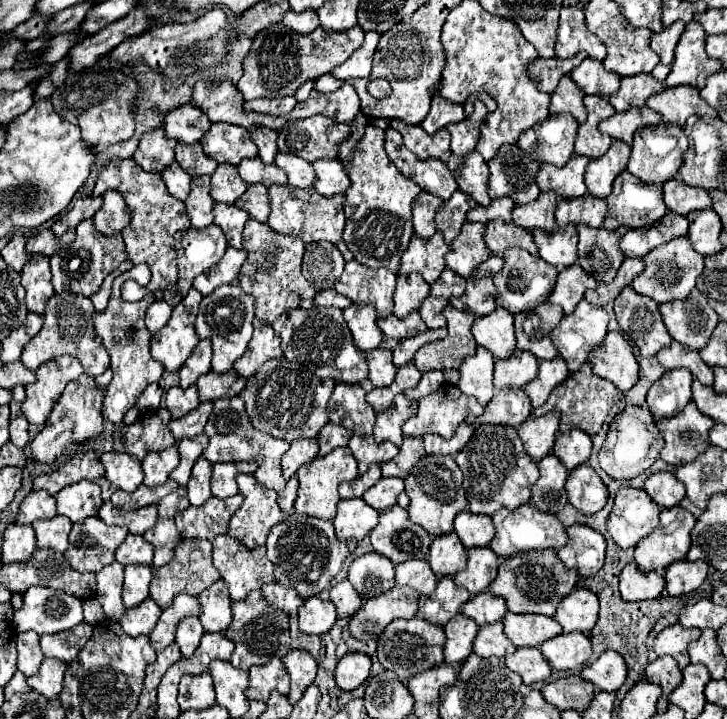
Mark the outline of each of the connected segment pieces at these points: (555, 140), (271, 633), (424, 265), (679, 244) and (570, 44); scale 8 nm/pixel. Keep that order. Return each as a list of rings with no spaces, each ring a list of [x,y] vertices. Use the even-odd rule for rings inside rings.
[[[551,115],[525,131],[517,145],[539,163],[563,167],[573,155],[577,127],[579,123],[571,115]]]
[[[261,589],[251,591],[243,601],[233,601],[233,605],[233,621],[225,633],[227,639],[235,643],[235,651],[231,655],[233,667],[249,669],[253,665],[265,665],[273,657],[285,657],[285,653],[291,649],[289,615],[285,615],[285,611],[277,611],[277,607],[271,603],[265,603]]]
[[[437,231],[429,239],[413,237],[409,249],[401,257],[401,273],[421,273],[423,279],[431,285],[439,279],[441,271],[445,269],[445,255],[449,253],[449,245],[445,243],[443,235]]]
[[[687,237],[673,239],[673,241],[665,243],[663,247],[649,251],[649,255],[645,255],[643,263],[645,263],[643,273],[637,275],[637,279],[633,279],[631,285],[639,295],[647,295],[657,303],[685,299],[695,289],[695,279],[703,271],[703,255],[699,255],[693,249],[693,245],[689,243]]]
[[[565,5],[559,17],[555,53],[559,59],[569,59],[579,51],[587,51],[589,57],[597,61],[605,59],[605,45],[597,39],[597,35],[587,31],[583,11],[579,7]]]

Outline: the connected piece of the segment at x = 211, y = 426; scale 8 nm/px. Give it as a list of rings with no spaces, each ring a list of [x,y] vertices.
[[[231,397],[231,399],[217,399],[213,403],[213,413],[209,415],[209,421],[205,425],[205,433],[209,437],[209,445],[203,451],[203,457],[211,463],[219,461],[255,461],[259,469],[255,471],[255,479],[265,485],[267,489],[281,491],[285,487],[285,479],[281,475],[281,457],[289,449],[289,443],[283,439],[275,439],[271,435],[265,435],[257,429],[253,429],[243,399]]]

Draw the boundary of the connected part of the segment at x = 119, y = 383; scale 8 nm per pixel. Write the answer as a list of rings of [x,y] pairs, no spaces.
[[[135,265],[131,271],[121,273],[115,279],[115,283],[113,283],[113,293],[111,293],[107,309],[103,313],[95,313],[93,315],[95,331],[103,339],[103,345],[107,349],[109,357],[111,357],[113,381],[107,387],[107,395],[105,395],[105,403],[103,403],[103,417],[109,419],[109,421],[113,421],[113,423],[121,423],[123,415],[129,411],[129,407],[135,405],[135,401],[139,399],[139,395],[143,393],[143,389],[149,383],[161,379],[161,375],[165,371],[165,367],[161,367],[161,363],[157,363],[157,361],[151,359],[151,351],[149,351],[151,333],[147,331],[145,321],[143,321],[145,319],[145,311],[155,301],[155,297],[153,297],[151,291],[147,291],[147,295],[141,301],[137,301],[137,303],[123,301],[123,297],[121,297],[121,285],[127,279],[133,279],[139,285],[147,287],[149,279],[151,279],[151,271],[149,271],[147,265]]]

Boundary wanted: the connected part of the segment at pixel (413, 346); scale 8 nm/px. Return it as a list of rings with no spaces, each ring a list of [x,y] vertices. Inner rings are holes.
[[[427,329],[425,333],[417,333],[415,337],[401,339],[399,345],[393,349],[393,363],[395,363],[395,367],[401,367],[401,365],[409,363],[419,347],[423,347],[425,343],[443,339],[445,335],[447,335],[447,329]]]

